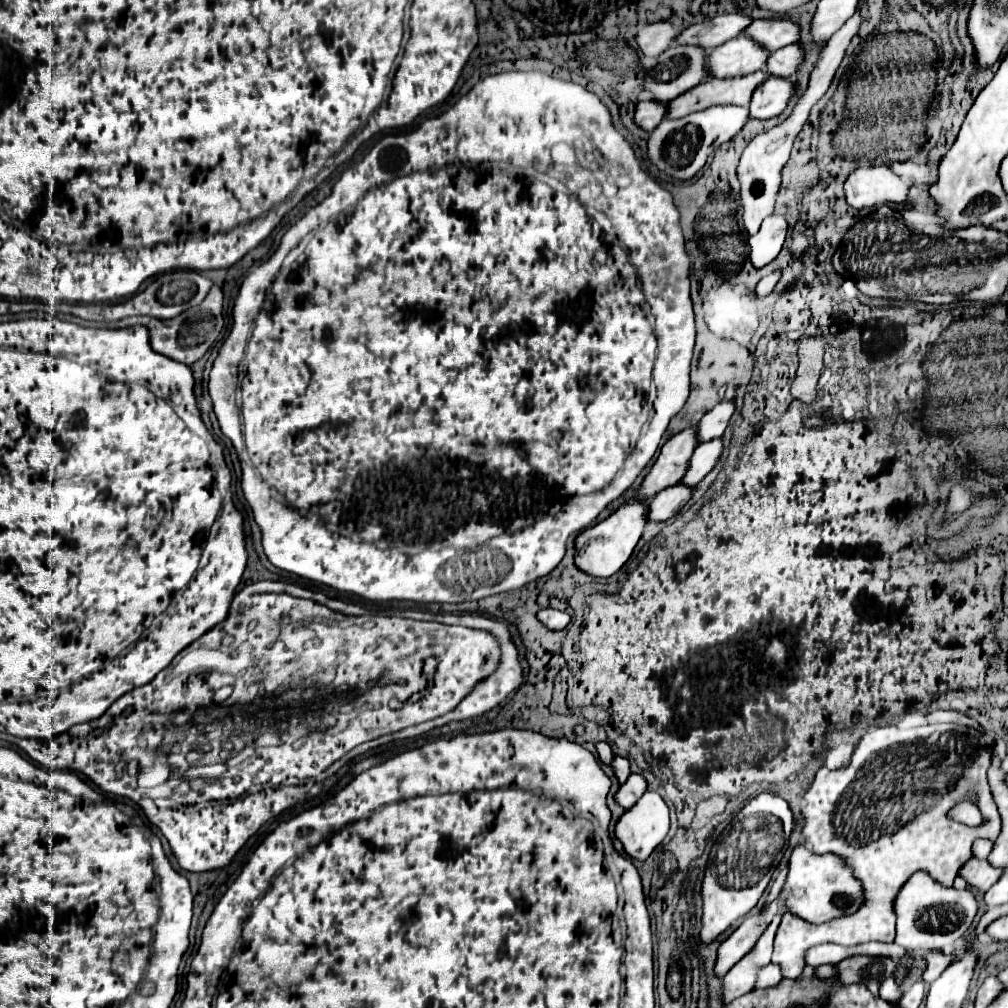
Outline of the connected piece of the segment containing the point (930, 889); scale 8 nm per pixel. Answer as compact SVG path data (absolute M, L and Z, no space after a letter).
M915 874L907 884L901 888L899 898L895 900L895 912L897 912L897 944L905 946L905 950L943 950L951 952L953 942L961 938L973 916L977 914L977 902L973 898L973 892L963 890L957 892L955 888L943 888L937 886L937 882L929 874Z

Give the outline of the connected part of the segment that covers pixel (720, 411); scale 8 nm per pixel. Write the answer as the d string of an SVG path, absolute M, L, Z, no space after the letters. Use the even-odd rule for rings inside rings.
M721 402L711 412L707 412L697 424L697 444L709 442L713 438L721 438L733 410L735 410L733 402Z

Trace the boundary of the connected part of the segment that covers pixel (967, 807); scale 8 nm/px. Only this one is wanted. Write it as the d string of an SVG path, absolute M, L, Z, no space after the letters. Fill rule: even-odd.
M965 798L965 800L957 802L957 804L947 812L947 816L949 816L951 820L957 820L957 822L967 824L967 826L981 824L981 820L983 820L983 816L981 816L981 812L979 812L979 806L977 806L977 802L975 802L975 800L971 800L971 798Z

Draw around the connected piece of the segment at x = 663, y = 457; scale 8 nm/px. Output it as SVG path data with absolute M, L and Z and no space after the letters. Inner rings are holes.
M695 426L669 438L663 444L657 460L649 466L641 486L637 488L635 498L651 500L661 490L675 486L675 482L679 482L679 478L685 474L687 458L691 458L693 450L695 450Z

